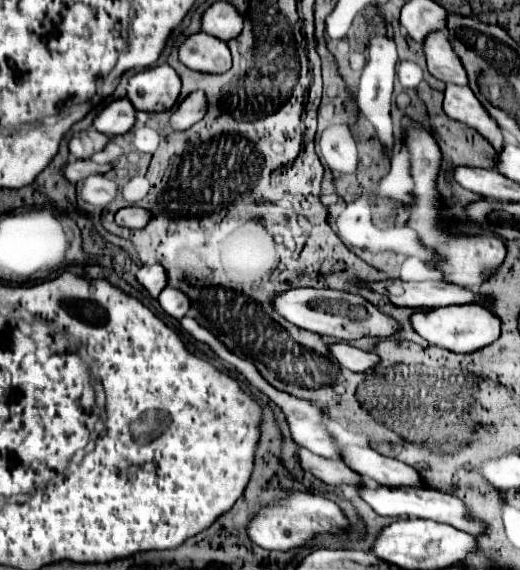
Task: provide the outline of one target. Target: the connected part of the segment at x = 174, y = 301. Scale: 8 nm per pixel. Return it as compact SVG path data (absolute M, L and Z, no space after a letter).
M166 287L160 297L158 297L162 309L176 317L176 319L182 319L186 315L186 311L190 309L190 299L180 291L180 289L174 289L174 287Z

